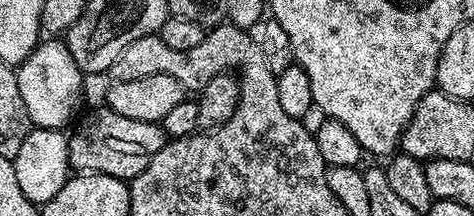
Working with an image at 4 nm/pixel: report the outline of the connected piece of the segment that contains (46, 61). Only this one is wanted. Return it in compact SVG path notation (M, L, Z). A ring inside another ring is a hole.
M50 37L39 42L34 51L24 62L17 64L20 97L24 97L24 109L28 109L28 117L35 128L65 128L65 123L78 111L82 103L82 79L84 72L72 61L72 53L66 48L65 42Z

